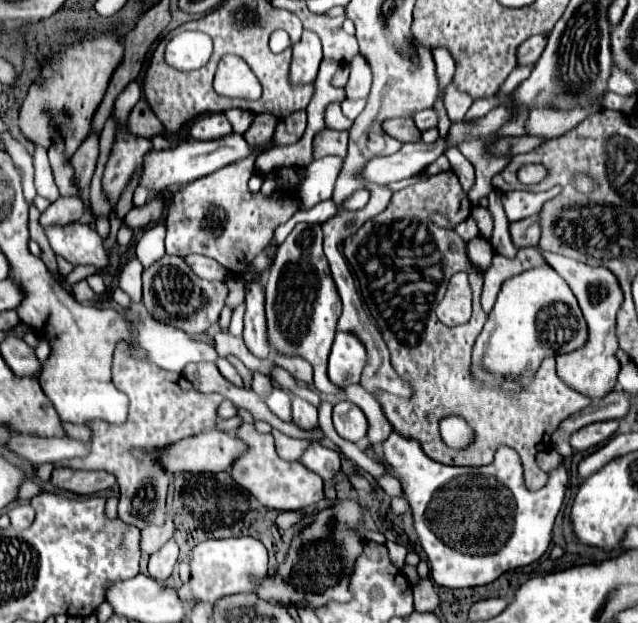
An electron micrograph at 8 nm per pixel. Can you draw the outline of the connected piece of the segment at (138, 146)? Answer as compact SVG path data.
M119 134L119 142L115 142L115 150L111 152L103 174L103 186L111 200L111 206L117 204L133 172L141 168L143 154L151 148L153 146L147 138L131 138L131 134Z

